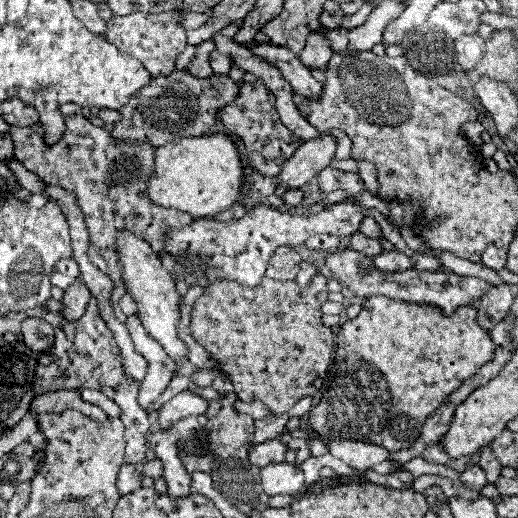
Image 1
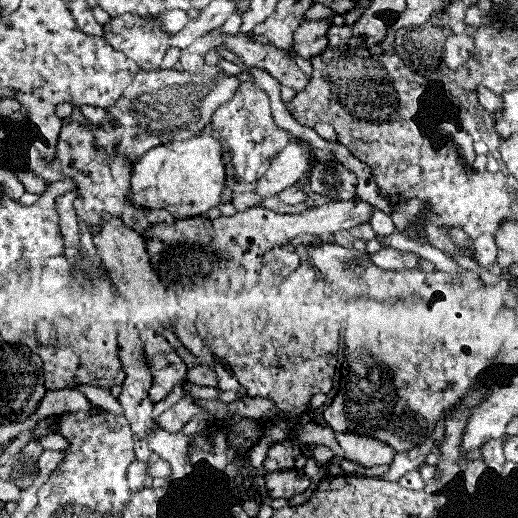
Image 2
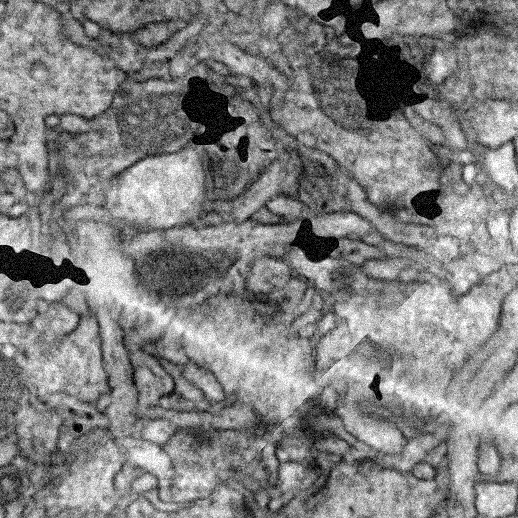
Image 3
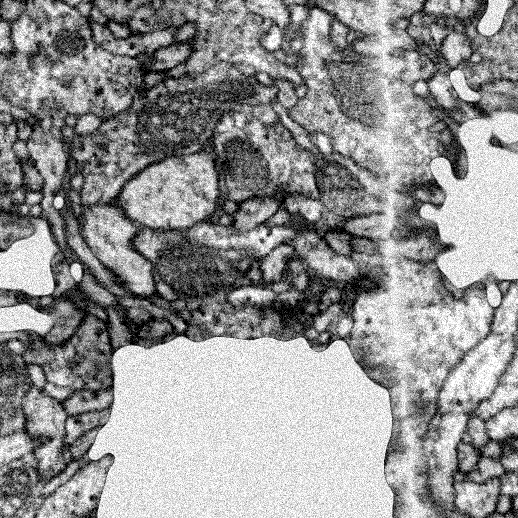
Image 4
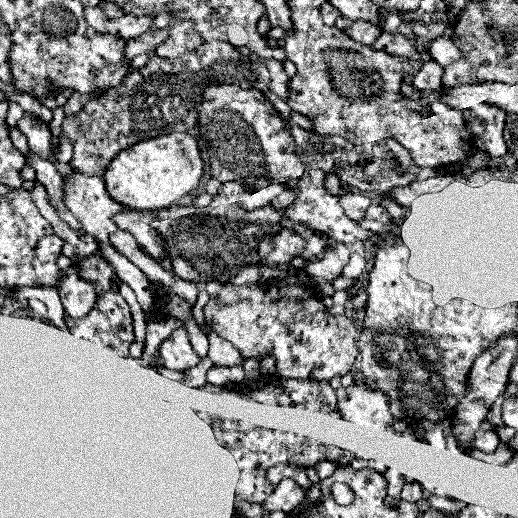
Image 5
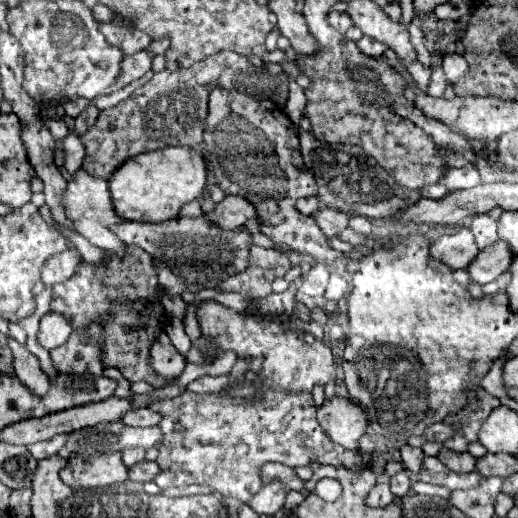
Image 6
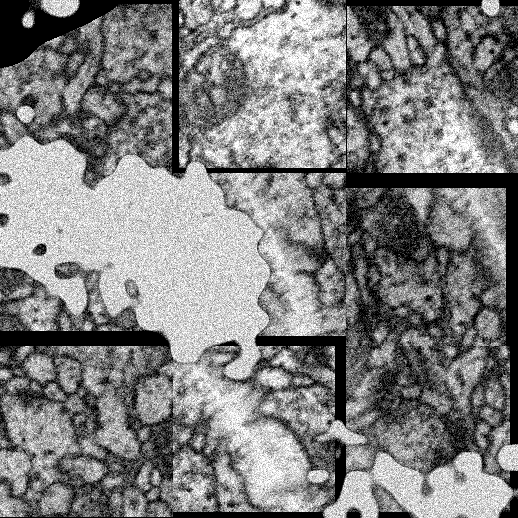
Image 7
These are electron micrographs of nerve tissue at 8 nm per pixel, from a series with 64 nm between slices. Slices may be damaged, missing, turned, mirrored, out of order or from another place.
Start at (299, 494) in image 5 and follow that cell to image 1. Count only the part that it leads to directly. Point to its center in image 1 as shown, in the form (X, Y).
(284, 479)

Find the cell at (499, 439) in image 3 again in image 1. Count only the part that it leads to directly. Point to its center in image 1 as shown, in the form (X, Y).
(491, 466)

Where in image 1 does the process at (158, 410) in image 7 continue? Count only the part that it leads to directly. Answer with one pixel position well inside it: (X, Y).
(359, 455)

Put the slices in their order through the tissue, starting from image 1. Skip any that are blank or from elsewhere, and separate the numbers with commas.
1, 2, 3, 4, 5, 6, 7

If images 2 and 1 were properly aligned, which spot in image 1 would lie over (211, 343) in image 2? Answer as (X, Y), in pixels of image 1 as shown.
(203, 343)

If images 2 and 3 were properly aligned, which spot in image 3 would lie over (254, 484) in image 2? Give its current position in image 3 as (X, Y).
(265, 473)

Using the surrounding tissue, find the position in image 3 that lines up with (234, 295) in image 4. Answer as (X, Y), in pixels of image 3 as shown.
(213, 295)

